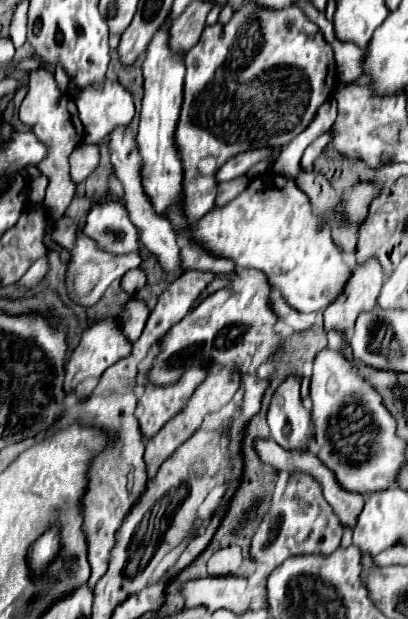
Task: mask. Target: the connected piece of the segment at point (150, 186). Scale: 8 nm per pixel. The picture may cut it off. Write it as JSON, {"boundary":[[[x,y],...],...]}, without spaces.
{"boundary":[[[162,26],[148,44],[146,60],[142,64],[144,100],[138,126],[138,146],[142,154],[142,182],[146,194],[152,198],[152,204],[160,216],[168,206],[174,204],[174,200],[178,200],[178,192],[182,190],[182,158],[178,156],[178,146],[174,144],[174,130],[178,126],[178,112],[182,108],[184,62],[168,50],[166,42],[168,28]]]}

